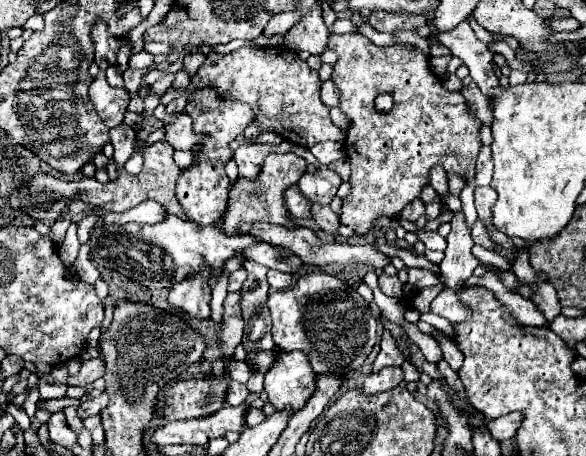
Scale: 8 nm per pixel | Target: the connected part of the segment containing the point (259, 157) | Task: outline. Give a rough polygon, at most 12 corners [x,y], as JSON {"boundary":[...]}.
{"boundary":[[284,140],[279,145],[238,146],[234,160],[240,176],[256,178],[268,154],[294,152],[315,167],[308,148]]}

